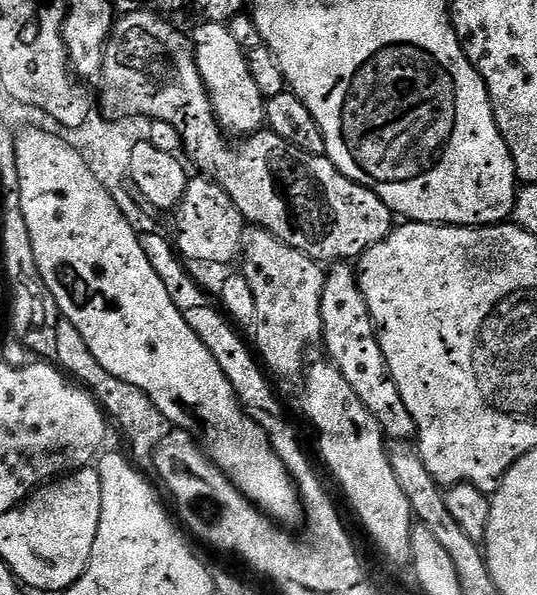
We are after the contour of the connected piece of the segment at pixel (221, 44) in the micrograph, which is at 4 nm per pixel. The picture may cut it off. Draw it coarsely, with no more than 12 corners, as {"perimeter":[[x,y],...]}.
{"perimeter":[[224,22],[191,38],[195,71],[220,126],[245,137],[266,126],[246,48]]}

